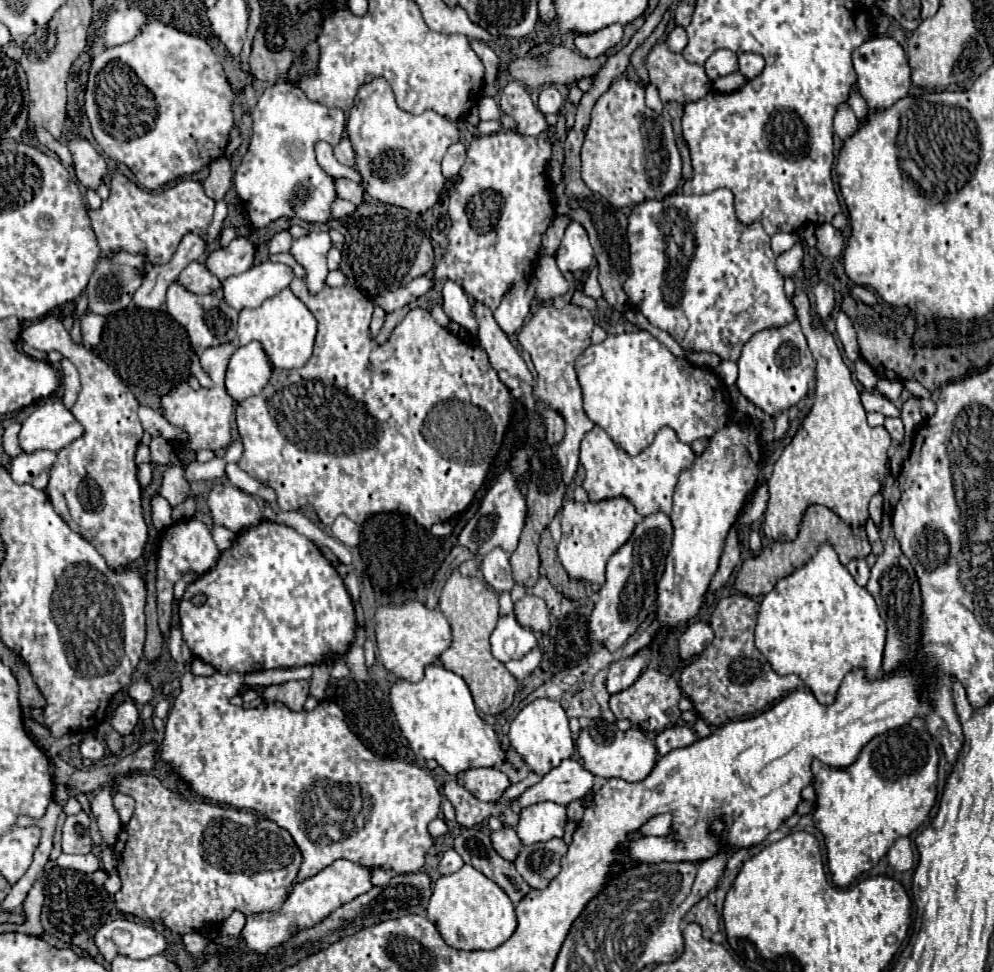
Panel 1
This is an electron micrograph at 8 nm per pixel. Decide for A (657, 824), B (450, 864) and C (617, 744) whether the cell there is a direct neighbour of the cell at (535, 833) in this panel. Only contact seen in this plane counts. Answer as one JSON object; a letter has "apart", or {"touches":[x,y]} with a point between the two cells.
{"A":"apart","B":"apart","C":"apart"}

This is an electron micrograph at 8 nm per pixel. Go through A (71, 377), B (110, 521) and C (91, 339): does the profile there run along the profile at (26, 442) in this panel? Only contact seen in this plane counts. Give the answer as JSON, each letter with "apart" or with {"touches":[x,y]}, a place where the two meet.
{"A":{"touches":[64,403]},"B":{"touches":[76,437]},"C":"apart"}

